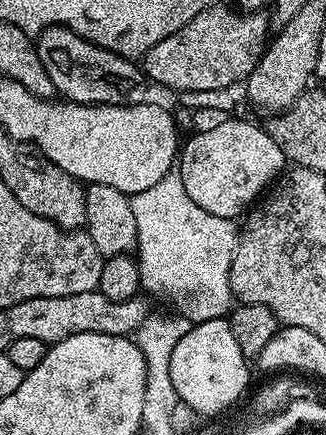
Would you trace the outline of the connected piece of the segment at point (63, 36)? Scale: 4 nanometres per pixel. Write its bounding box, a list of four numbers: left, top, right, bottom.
[35,27,147,106]

